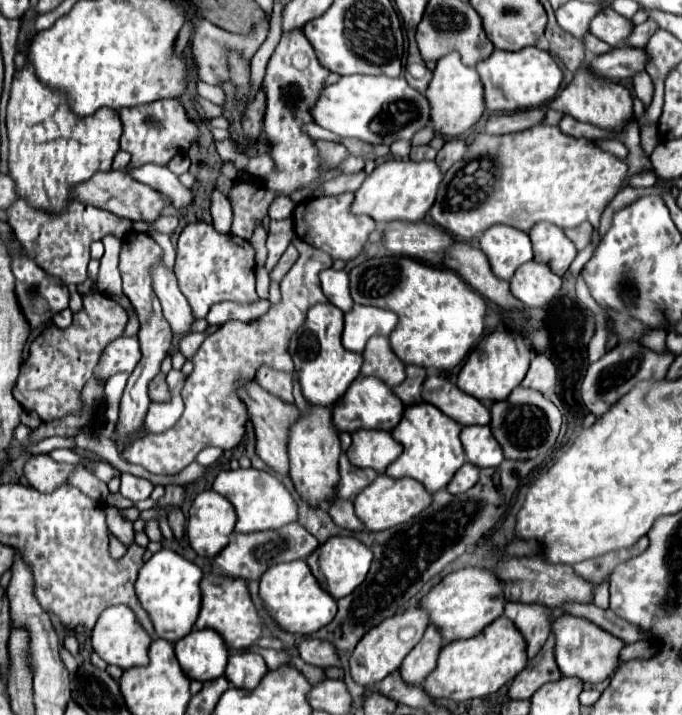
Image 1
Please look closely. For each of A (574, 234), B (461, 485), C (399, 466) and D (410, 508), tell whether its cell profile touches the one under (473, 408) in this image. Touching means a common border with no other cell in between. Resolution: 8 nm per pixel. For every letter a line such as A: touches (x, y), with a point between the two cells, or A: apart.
A: apart
B: apart
C: touches (443, 412)
D: apart

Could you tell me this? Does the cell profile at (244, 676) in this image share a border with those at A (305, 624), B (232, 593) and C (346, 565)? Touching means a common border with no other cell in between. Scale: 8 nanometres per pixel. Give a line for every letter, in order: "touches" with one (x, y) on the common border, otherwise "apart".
A: apart
B: touches (240, 650)
C: apart

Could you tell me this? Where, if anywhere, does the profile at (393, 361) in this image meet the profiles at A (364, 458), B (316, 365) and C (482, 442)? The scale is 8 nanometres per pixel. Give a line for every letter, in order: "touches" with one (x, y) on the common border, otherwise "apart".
A: apart
B: touches (362, 362)
C: apart

